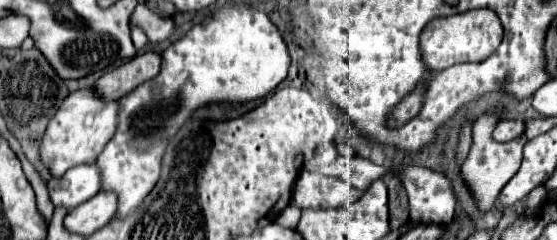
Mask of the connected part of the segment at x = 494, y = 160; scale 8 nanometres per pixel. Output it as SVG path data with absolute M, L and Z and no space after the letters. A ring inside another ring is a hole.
M483 114L481 118L477 118L473 123L473 142L471 142L471 150L463 162L463 178L467 180L475 200L479 202L481 210L489 210L497 198L497 194L501 192L501 188L505 186L505 182L509 182L515 172L521 166L521 154L523 154L523 146L528 141L525 134L511 140L511 142L495 142L493 138L493 123L497 126L497 114Z

